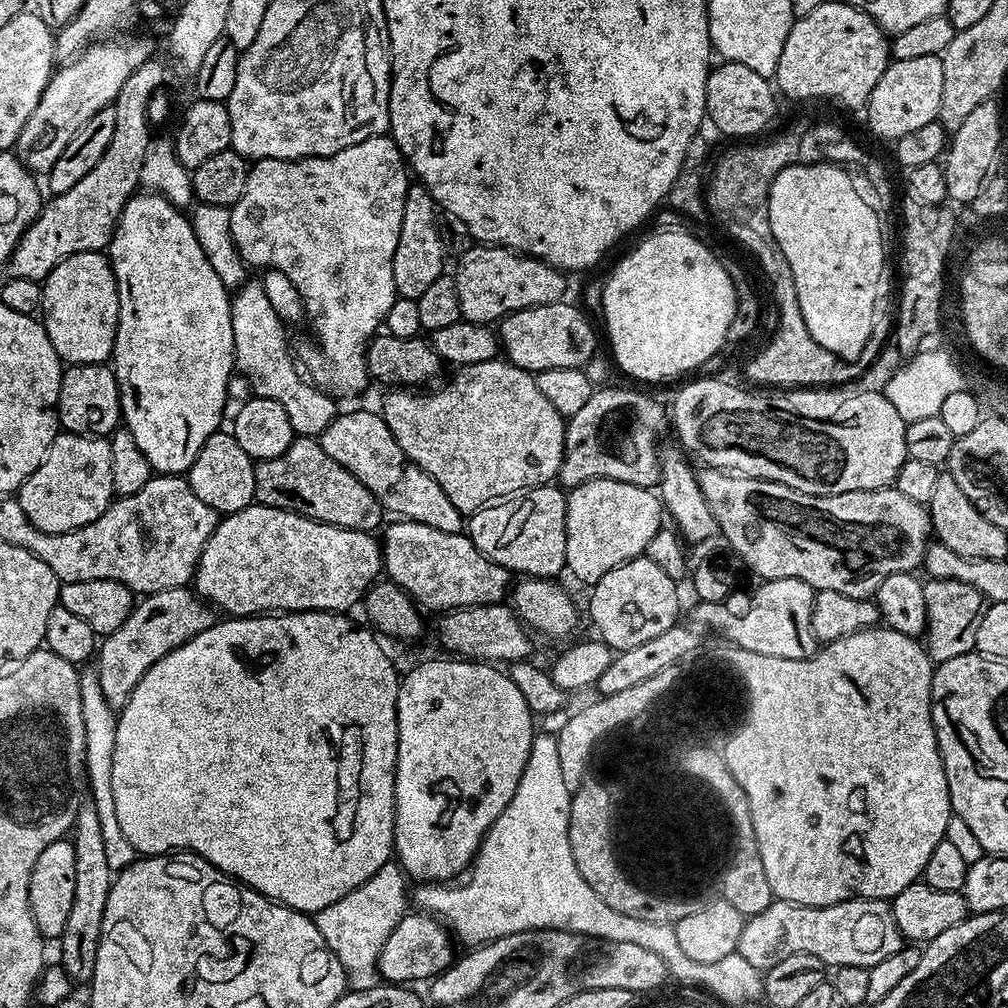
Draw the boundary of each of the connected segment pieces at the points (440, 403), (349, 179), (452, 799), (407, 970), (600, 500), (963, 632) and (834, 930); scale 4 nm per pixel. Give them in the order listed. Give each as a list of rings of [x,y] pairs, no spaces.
[[[497,358],[490,362],[478,362],[474,366],[466,366],[459,369],[455,374],[457,376],[449,384],[442,385],[437,392],[424,392],[428,390],[389,391],[392,393],[384,400],[382,415],[386,426],[390,426],[390,434],[394,434],[394,442],[398,442],[398,446],[402,446],[406,458],[418,465],[423,472],[430,474],[430,478],[434,478],[434,482],[438,482],[438,486],[442,486],[443,492],[446,493],[446,498],[450,498],[450,502],[454,502],[457,510],[465,514],[477,512],[480,508],[491,505],[501,498],[508,498],[513,494],[522,493],[528,488],[537,488],[540,484],[553,483],[559,477],[562,458],[564,457],[566,420],[565,417],[558,414],[558,410],[554,410],[554,406],[550,406],[550,402],[543,396],[542,390],[538,390],[538,382],[535,375],[522,370],[518,366],[509,364],[507,359],[504,358]]]
[[[391,135],[371,136],[366,142],[358,142],[346,150],[333,156],[309,158],[307,160],[257,160],[248,169],[246,190],[242,198],[230,209],[230,234],[234,238],[234,246],[238,254],[244,259],[245,265],[265,270],[277,268],[282,274],[290,278],[301,294],[304,303],[304,315],[307,323],[312,323],[312,332],[316,335],[316,344],[304,344],[298,348],[298,360],[306,373],[307,379],[317,388],[324,389],[329,396],[356,396],[367,384],[368,375],[368,343],[372,337],[381,331],[386,314],[390,314],[390,306],[394,306],[397,293],[394,286],[394,252],[398,247],[399,232],[402,230],[402,210],[406,206],[406,194],[410,187],[410,169],[404,163],[404,156],[398,150]]]
[[[444,659],[448,660],[428,660],[403,673],[396,703],[398,762],[394,856],[416,882],[455,881],[475,861],[488,827],[502,810],[506,810],[510,798],[514,798],[518,790],[534,735],[534,713],[526,706],[526,698],[511,675],[504,673],[503,676],[499,667],[488,662]]]
[[[420,910],[409,911],[394,926],[390,938],[386,938],[386,946],[382,946],[382,954],[376,963],[376,971],[387,983],[397,986],[407,985],[408,980],[431,981],[452,965],[453,937],[449,929],[437,917],[425,914]]]
[[[588,480],[567,493],[566,568],[576,580],[591,586],[627,560],[644,555],[650,538],[666,520],[660,497],[651,488],[617,480]]]
[[[931,578],[924,580],[922,594],[926,598],[926,622],[928,623],[922,640],[926,645],[926,651],[929,658],[932,659],[933,665],[950,662],[950,658],[958,658],[962,654],[973,651],[976,646],[978,626],[982,626],[982,618],[984,617],[984,609],[986,607],[984,595],[978,590],[974,590],[974,586],[970,586],[966,582],[933,580]]]
[[[773,899],[762,914],[745,919],[735,951],[746,958],[750,966],[761,970],[778,966],[778,962],[790,958],[790,954],[814,954],[832,970],[842,966],[869,969],[882,962],[882,958],[898,954],[905,944],[887,900],[843,900],[830,906],[806,906]]]

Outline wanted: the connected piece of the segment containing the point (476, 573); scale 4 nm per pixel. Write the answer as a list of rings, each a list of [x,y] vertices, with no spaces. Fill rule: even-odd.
[[[413,520],[391,522],[382,535],[382,566],[387,579],[407,592],[417,605],[445,612],[503,599],[502,586],[511,585],[512,574],[482,554],[465,533],[438,531]]]

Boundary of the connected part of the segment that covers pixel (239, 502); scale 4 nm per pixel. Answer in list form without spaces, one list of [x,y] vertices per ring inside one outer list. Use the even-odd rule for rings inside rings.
[[[221,430],[206,438],[198,458],[194,458],[194,462],[188,467],[186,479],[194,494],[198,494],[198,498],[202,498],[206,506],[210,506],[218,514],[227,514],[242,510],[255,501],[255,469],[256,464],[248,457],[246,450],[238,446],[231,431]]]

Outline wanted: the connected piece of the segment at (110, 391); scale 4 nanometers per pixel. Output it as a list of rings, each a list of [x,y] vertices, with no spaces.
[[[107,363],[67,365],[60,378],[56,414],[63,431],[83,436],[111,437],[122,424],[116,371]]]

